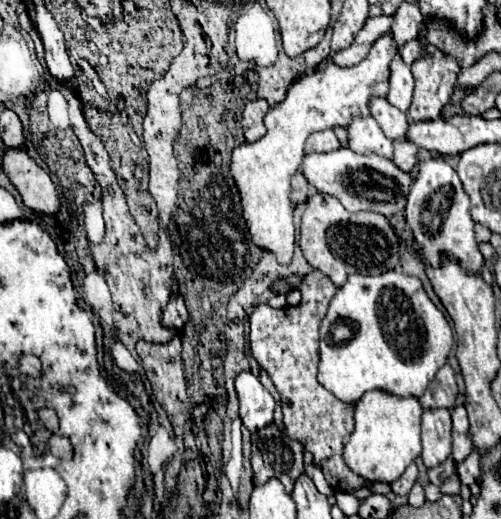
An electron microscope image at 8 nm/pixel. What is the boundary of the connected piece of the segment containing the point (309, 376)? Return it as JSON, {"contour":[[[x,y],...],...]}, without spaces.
{"contour":[[[318,270],[304,276],[300,284],[302,300],[298,306],[272,308],[268,304],[258,304],[250,314],[250,348],[260,368],[264,368],[278,394],[284,414],[284,426],[292,440],[304,444],[304,448],[314,456],[314,464],[322,468],[328,484],[338,492],[354,492],[366,484],[366,480],[354,474],[342,456],[344,444],[354,430],[354,406],[338,400],[328,392],[318,380],[320,362],[320,338],[318,328],[326,316],[328,304],[336,294],[336,286]]]}

